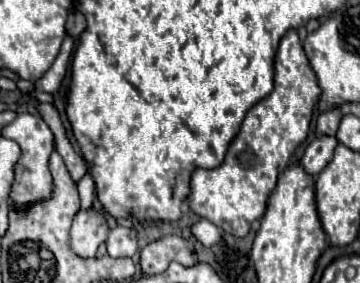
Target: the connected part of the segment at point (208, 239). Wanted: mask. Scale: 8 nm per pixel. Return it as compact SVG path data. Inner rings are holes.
M201 218L197 224L191 226L191 234L193 234L203 246L213 246L215 242L221 240L221 230L219 230L215 224L211 224L209 220L205 220L205 218Z

